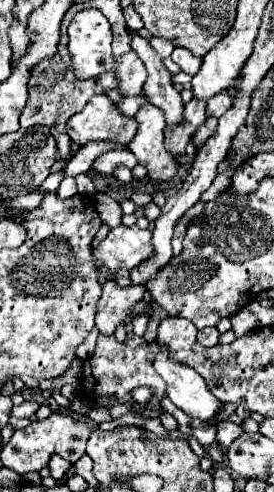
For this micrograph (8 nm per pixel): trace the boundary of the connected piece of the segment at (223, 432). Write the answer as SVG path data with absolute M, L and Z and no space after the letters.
M220 421L216 427L218 427L218 443L222 449L228 449L230 443L234 443L234 439L238 439L238 435L244 433L242 425L236 425L232 421Z

